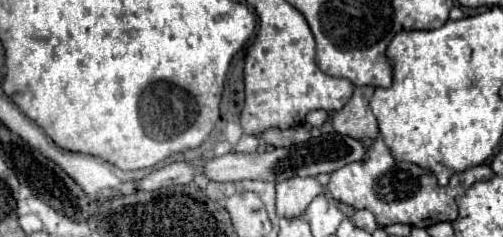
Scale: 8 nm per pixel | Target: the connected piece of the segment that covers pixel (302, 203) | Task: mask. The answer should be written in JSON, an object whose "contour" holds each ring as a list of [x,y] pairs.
{"contour":[[[293,177],[277,183],[277,215],[285,219],[301,217],[319,193],[323,193],[323,187],[315,177]]]}

